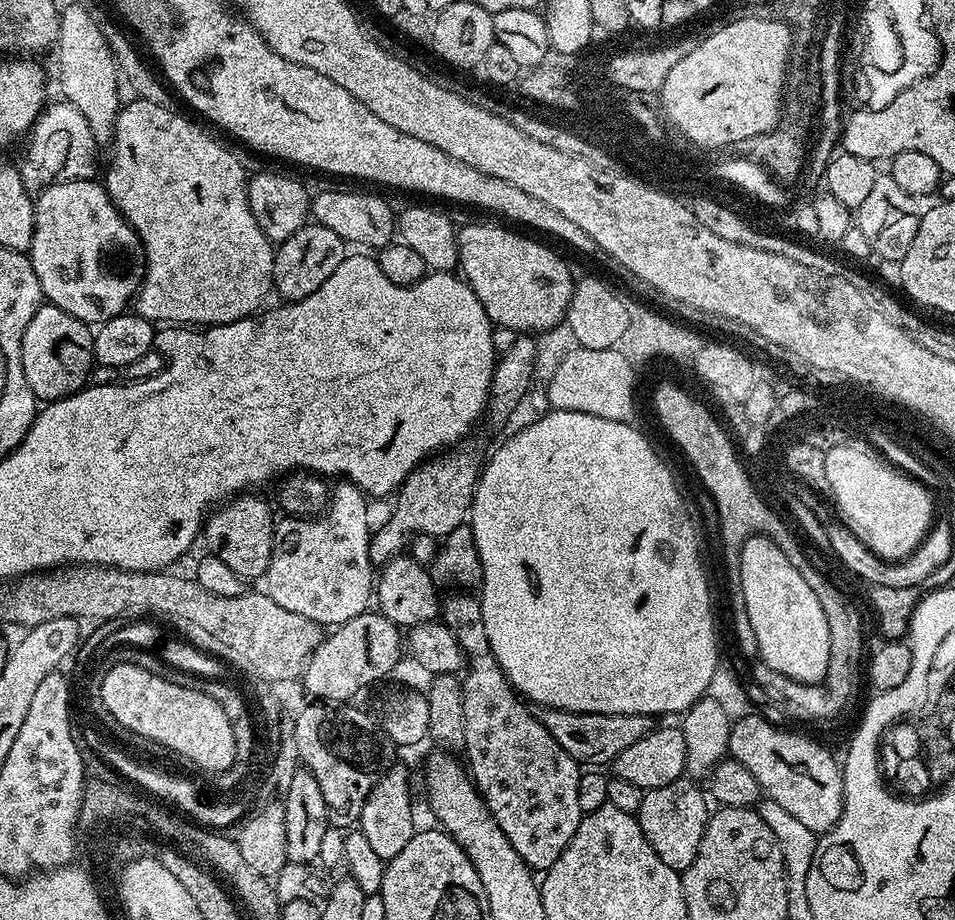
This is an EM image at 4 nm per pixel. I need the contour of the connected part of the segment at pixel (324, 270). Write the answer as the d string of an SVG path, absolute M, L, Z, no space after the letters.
M305 222L298 230L294 230L294 234L283 237L279 241L275 253L272 271L272 286L275 295L280 295L279 299L284 302L305 300L307 296L314 294L314 290L318 290L318 286L322 286L322 282L326 282L326 278L330 278L330 274L334 274L334 270L338 270L338 266L344 261L346 255L346 242L338 234L334 234L334 230L330 230L322 223Z

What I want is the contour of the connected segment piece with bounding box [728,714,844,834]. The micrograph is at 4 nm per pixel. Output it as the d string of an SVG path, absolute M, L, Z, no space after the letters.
M749 714L732 724L732 732L729 734L728 744L728 752L730 753L731 759L737 760L742 766L746 766L746 770L750 770L750 774L754 774L754 778L760 783L761 793L763 793L767 799L778 802L778 806L782 806L782 810L790 810L790 814L794 814L794 818L798 818L798 822L802 822L802 826L806 826L806 830L817 834L828 832L838 822L842 810L844 809L844 774L841 761L837 759L837 757L835 760L835 758L832 757L831 750L823 748L818 741L811 740L810 737L803 736L800 732L787 732L787 727L777 726L771 719L765 718L764 716L763 718L755 716L755 714Z

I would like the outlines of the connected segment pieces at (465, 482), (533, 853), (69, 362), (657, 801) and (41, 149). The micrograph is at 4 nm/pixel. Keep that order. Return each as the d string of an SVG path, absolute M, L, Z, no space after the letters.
M455 452L421 464L400 485L390 518L372 535L370 556L373 565L382 566L399 555L414 535L445 538L467 521L476 481L479 480L480 464L472 452Z
M445 595L440 605L440 616L443 624L460 643L461 653L466 654L466 667L459 677L464 731L462 752L468 755L466 767L494 822L498 822L502 834L510 838L510 846L518 850L529 868L543 874L550 866L554 866L554 862L558 862L562 850L566 850L570 838L574 838L574 830L578 830L580 825L582 813L578 806L578 782L582 775L581 765L570 758L570 754L558 746L558 742L554 742L550 730L542 726L539 715L521 699L505 678L504 671L496 664L489 650L486 630L482 626L479 599L475 595Z
M47 302L41 303L40 309L34 314L34 318L30 318L30 326L26 326L26 334L22 334L21 346L23 373L37 401L65 400L66 397L79 392L89 383L88 375L91 374L92 368L94 369L92 358L93 335L93 329L89 325L83 324L81 320L70 314L66 314L66 310Z
M688 778L670 782L670 786L647 789L644 793L638 813L642 834L646 834L646 842L650 842L654 854L658 854L658 858L675 872L683 874L698 854L710 815L707 803L701 785Z
M66 100L59 101L54 105L52 103L47 105L44 111L36 117L36 121L30 129L28 136L28 139L30 138L28 144L28 164L30 169L25 169L24 177L27 183L34 186L35 184L47 186L62 181L90 180L95 179L98 174L96 170L98 168L97 158L100 146L95 142L95 135L90 128L89 120L72 103Z

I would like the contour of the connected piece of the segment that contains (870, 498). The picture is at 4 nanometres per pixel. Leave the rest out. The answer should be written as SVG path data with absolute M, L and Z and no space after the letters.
M853 442L835 448L825 461L825 472L835 515L876 556L893 562L902 560L928 535L934 523L929 489L918 479L893 467L871 447Z

